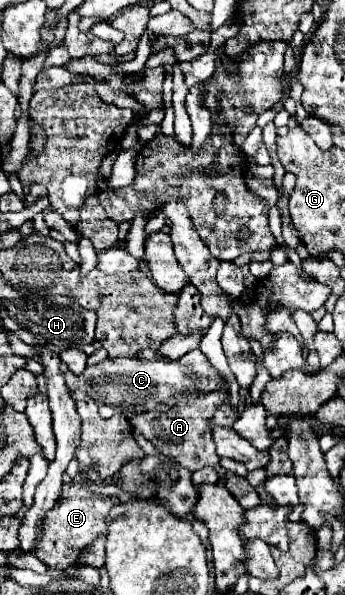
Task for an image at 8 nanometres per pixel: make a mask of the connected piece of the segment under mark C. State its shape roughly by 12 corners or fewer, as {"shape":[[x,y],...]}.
{"shape":[[198,348],[174,362],[106,358],[80,376],[102,418],[156,410],[176,392],[216,390]]}

